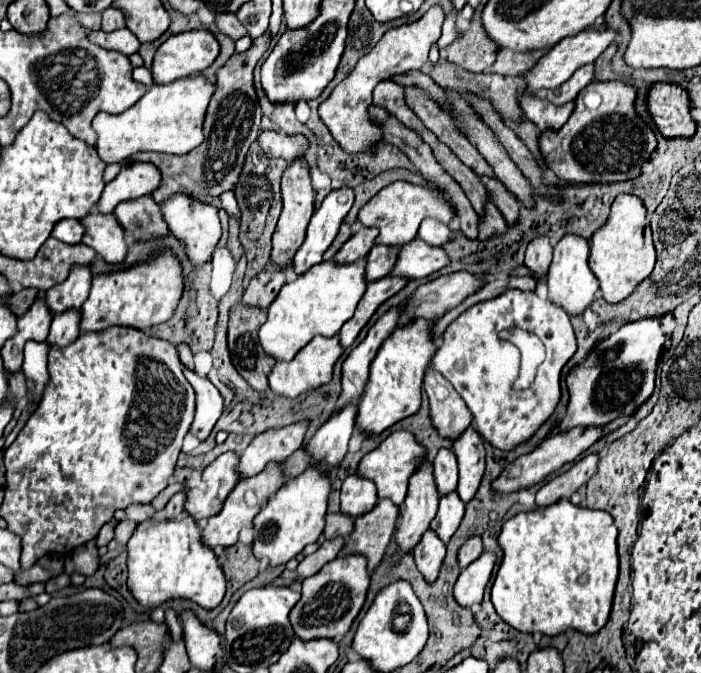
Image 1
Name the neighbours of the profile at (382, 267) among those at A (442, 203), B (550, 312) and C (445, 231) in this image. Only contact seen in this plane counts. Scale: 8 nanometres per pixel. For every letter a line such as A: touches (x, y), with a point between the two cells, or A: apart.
A: touches (389, 244)
B: apart
C: apart

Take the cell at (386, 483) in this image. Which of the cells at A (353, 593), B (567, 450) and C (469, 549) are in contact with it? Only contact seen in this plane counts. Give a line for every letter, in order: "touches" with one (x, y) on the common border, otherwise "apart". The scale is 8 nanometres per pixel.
A: apart
B: apart
C: apart

